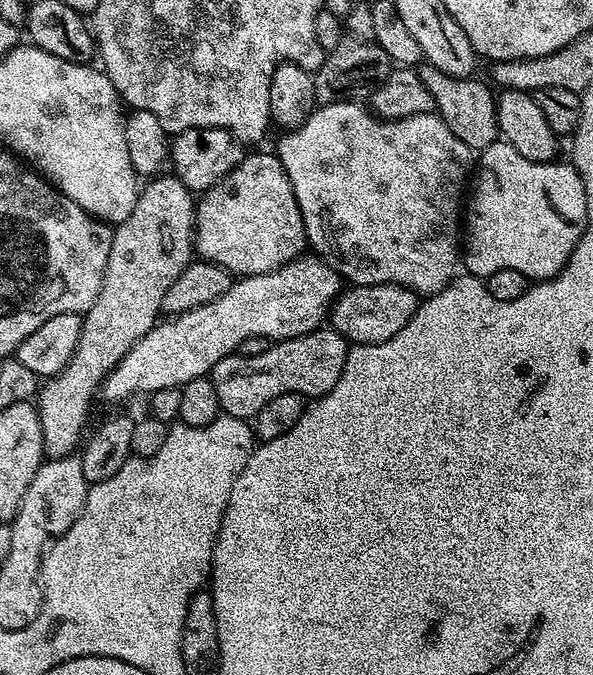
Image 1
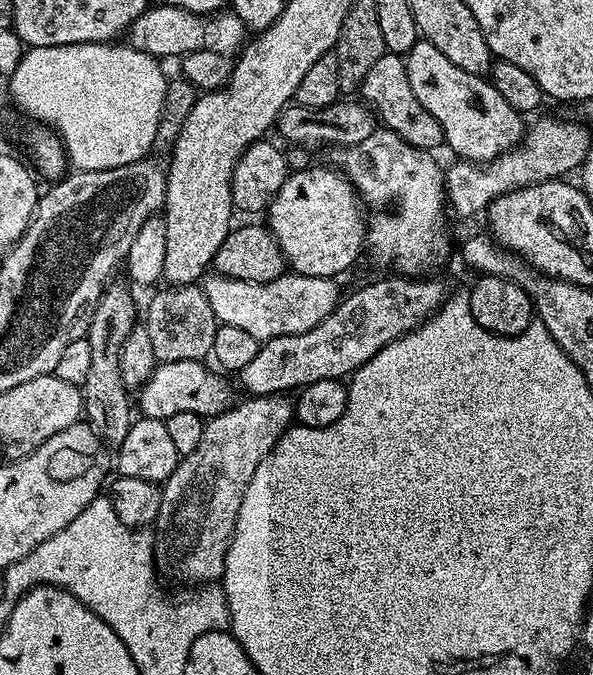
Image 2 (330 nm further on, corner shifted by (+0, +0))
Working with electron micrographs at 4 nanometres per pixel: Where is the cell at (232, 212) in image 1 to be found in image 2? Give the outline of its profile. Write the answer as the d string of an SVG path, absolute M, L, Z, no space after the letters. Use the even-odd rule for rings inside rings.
M335 167L300 168L289 171L282 190L274 194L266 209L266 227L274 234L284 255L284 263L297 276L340 275L355 262L366 248L366 214L356 194L356 187Z

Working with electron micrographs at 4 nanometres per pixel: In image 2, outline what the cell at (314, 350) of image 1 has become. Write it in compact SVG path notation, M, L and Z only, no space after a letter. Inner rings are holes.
M204 360L157 363L150 378L138 390L139 415L143 418L163 421L168 420L170 414L198 414L205 418L221 416L234 403L232 384L228 381L231 379L211 367L208 369L206 365Z

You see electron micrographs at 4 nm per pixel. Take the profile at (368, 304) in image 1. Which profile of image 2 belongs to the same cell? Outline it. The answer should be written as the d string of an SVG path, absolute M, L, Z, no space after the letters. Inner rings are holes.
M212 274L203 281L202 287L210 302L210 310L214 310L220 324L239 326L263 342L282 334L302 334L306 330L314 330L314 326L326 319L342 299L342 291L336 284L339 283L330 276L285 274L274 282L251 284Z

